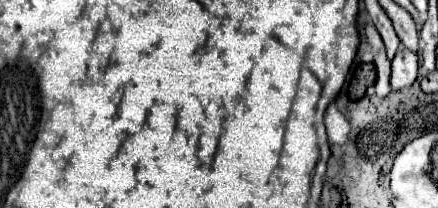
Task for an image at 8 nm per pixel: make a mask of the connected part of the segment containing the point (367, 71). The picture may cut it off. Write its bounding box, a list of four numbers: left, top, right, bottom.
[347,64,375,98]

